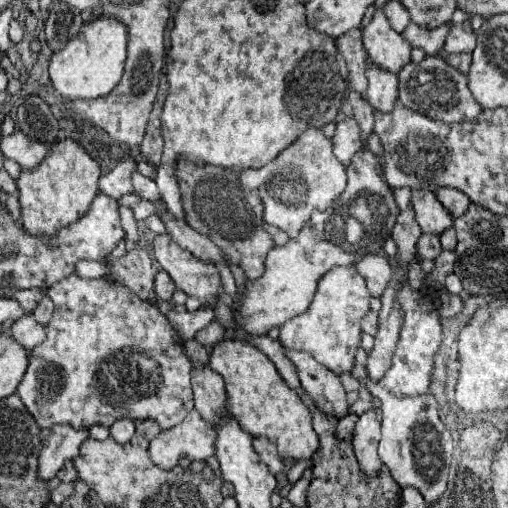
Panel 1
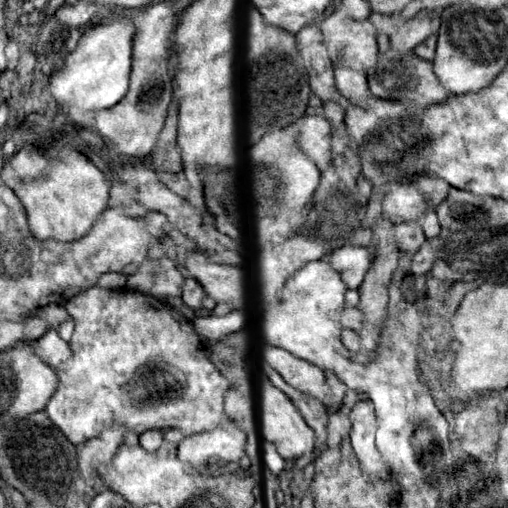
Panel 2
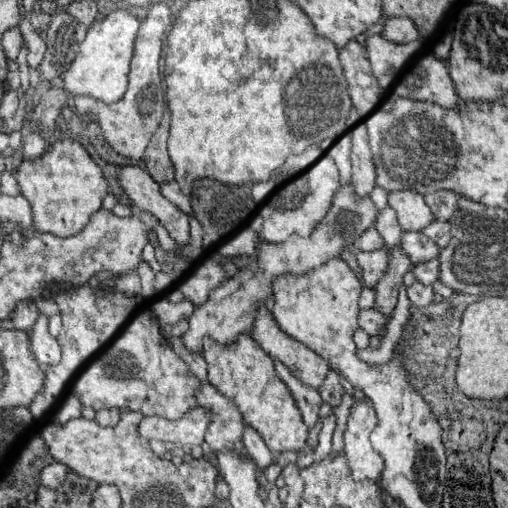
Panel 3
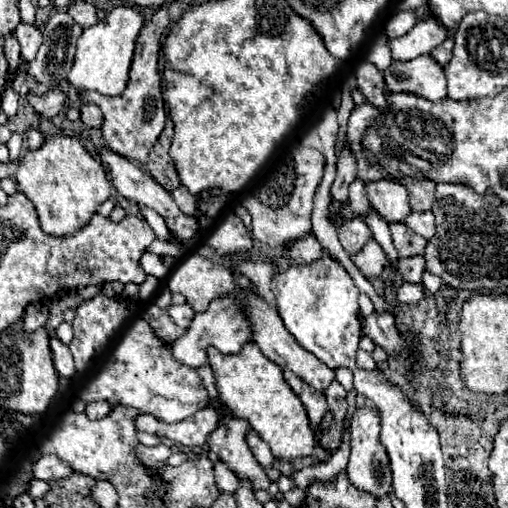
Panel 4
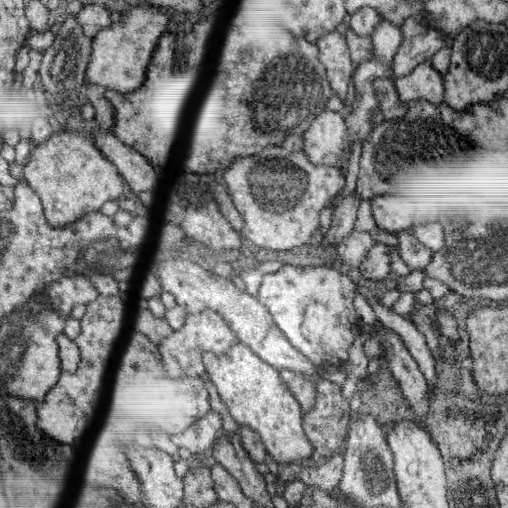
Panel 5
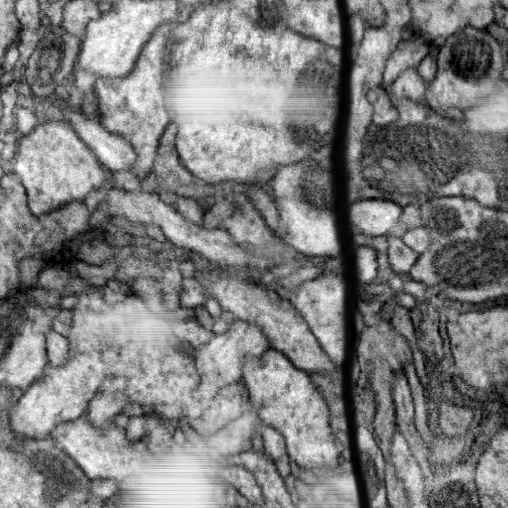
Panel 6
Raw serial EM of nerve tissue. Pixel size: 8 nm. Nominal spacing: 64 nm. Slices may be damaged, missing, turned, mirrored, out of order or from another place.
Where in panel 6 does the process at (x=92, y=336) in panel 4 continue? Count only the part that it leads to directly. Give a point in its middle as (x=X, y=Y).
(x=123, y=341)

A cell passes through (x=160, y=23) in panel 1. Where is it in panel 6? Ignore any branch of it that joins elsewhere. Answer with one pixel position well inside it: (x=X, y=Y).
(x=131, y=104)

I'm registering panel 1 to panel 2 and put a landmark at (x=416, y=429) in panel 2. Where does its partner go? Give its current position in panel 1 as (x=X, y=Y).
(x=420, y=441)

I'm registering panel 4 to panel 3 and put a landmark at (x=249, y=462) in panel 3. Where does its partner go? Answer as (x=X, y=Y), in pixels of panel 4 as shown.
(x=253, y=466)

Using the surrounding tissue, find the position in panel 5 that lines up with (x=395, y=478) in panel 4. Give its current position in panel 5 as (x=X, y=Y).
(x=394, y=481)

